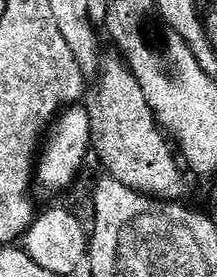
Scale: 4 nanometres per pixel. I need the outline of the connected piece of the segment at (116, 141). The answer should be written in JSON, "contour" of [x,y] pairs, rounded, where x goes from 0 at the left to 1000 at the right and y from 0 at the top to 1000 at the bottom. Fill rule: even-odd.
{"contour":[[[521,191],[470,217],[447,296],[456,303],[419,343],[419,372],[406,368],[396,390],[419,426],[419,527],[433,556],[456,556],[493,614],[479,621],[507,643],[558,653],[558,668],[641,690],[691,718],[839,722],[839,704],[862,690],[848,606],[811,556],[788,552],[793,520],[770,520],[774,491],[714,430],[631,278],[571,217]]]}

